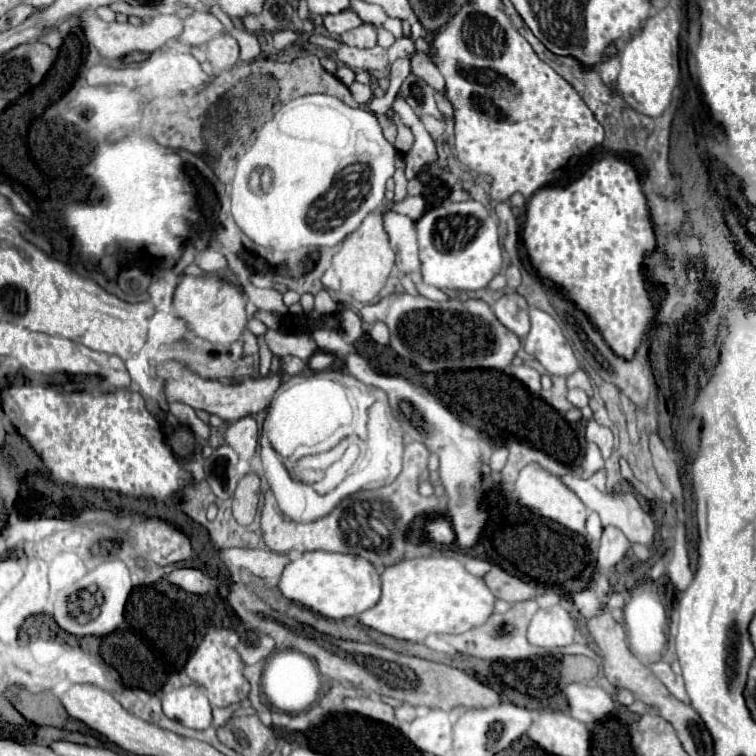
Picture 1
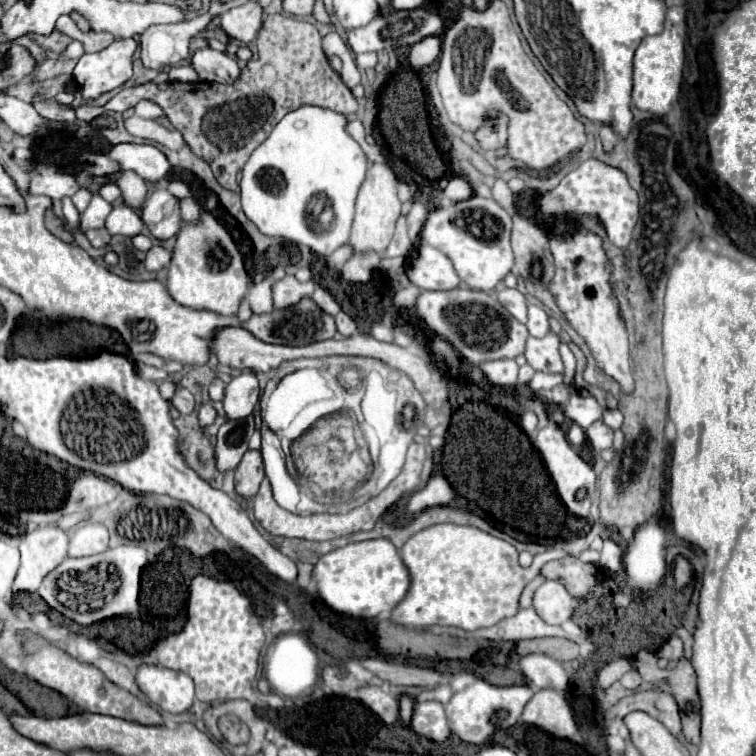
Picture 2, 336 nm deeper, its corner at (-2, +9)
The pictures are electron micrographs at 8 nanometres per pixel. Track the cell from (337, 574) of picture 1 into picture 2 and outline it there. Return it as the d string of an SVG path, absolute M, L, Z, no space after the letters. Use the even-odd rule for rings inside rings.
M386 538L346 544L324 554L314 566L314 580L320 598L332 610L354 618L376 618L382 612L392 612L410 588L410 572L396 546Z

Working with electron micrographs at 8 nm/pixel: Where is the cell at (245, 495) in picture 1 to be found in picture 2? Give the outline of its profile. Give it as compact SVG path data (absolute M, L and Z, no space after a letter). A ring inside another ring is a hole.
M248 450L236 468L236 492L244 498L252 498L258 492L262 480L264 480L262 456L258 450Z

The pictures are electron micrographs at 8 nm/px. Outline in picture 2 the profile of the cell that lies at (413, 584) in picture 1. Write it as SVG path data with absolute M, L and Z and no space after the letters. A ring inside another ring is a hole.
M452 522L432 524L416 532L400 550L404 564L410 570L410 590L406 598L394 608L392 622L408 628L426 628L426 626L456 626L462 630L478 630L498 624L502 618L514 616L518 612L518 600L524 586L536 576L538 566L522 568L518 564L518 550L476 526L460 526Z

